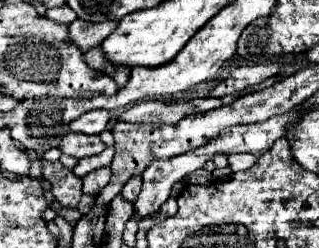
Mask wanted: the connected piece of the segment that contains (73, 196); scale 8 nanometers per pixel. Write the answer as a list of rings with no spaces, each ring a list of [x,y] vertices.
[[[43,162],[43,178],[51,184],[51,192],[55,200],[63,208],[75,208],[81,198],[81,178],[77,178],[71,170],[67,170],[61,162]]]

